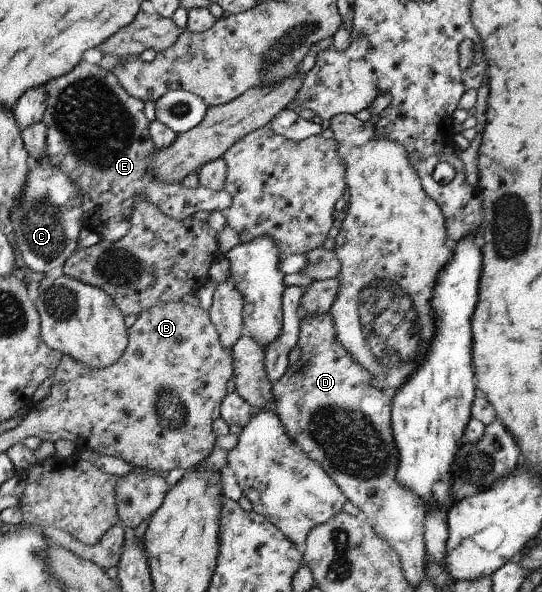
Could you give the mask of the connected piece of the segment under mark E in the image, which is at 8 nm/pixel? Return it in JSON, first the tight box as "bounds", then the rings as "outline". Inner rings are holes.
{"bounds":[45,61,232,241],"outline":[[[82,61],[66,76],[47,81],[45,154],[56,169],[71,177],[82,199],[84,227],[95,231],[101,240],[118,241],[131,225],[132,209],[138,195],[178,221],[198,213],[228,209],[232,197],[223,189],[212,191],[200,184],[189,188],[182,183],[158,183],[152,175],[152,155],[158,151],[149,134],[144,115],[145,103],[132,97],[115,74]]]}

